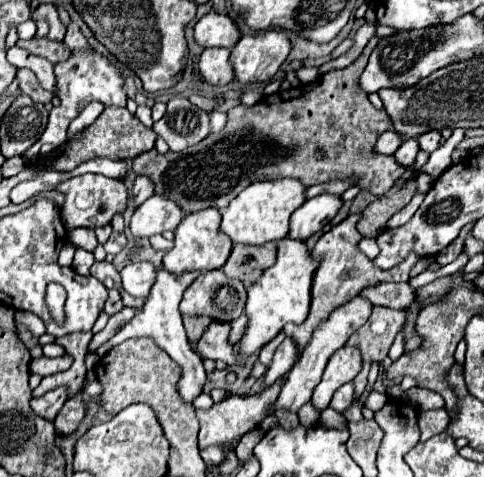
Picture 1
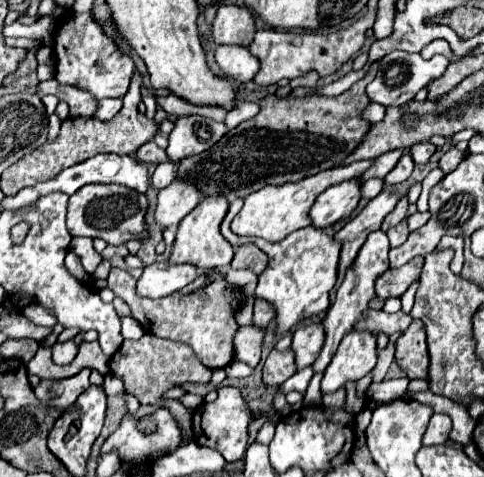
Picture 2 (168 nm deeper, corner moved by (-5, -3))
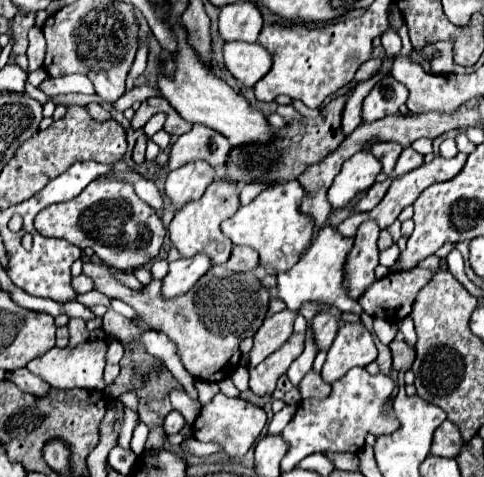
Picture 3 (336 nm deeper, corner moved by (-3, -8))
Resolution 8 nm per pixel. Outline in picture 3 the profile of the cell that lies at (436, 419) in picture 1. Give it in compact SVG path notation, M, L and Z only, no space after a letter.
M445 420L433 436L433 444L431 444L431 454L433 456L445 456L445 458L455 458L459 448L461 448L461 434L459 428L451 422Z

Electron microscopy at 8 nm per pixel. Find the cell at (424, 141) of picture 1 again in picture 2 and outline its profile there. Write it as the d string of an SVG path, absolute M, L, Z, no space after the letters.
M419 143L419 145L411 147L409 153L411 153L413 163L427 163L429 157L435 153L435 145L431 145L431 143Z

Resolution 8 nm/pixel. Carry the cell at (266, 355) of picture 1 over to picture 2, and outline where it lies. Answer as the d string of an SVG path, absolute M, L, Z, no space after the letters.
M273 349L263 367L263 383L279 387L295 373L291 369L293 369L293 355L289 351L281 353L281 351Z

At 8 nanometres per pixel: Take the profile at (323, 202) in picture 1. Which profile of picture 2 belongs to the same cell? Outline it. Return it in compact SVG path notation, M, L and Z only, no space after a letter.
M361 177L347 179L343 183L327 187L311 209L313 225L323 229L341 219L347 219L361 199Z

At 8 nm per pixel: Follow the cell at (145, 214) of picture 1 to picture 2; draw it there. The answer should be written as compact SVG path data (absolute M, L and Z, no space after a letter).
M173 179L171 185L159 191L155 221L161 227L177 225L197 203L201 201L199 191L191 187L191 183L183 183L181 179Z

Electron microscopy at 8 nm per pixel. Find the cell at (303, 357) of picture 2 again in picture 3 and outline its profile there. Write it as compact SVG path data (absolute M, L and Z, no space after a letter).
M321 312L313 318L311 330L313 330L313 340L315 340L317 350L323 350L323 352L329 350L329 346L333 344L335 336L337 336L337 328L339 328L337 320L325 312Z

